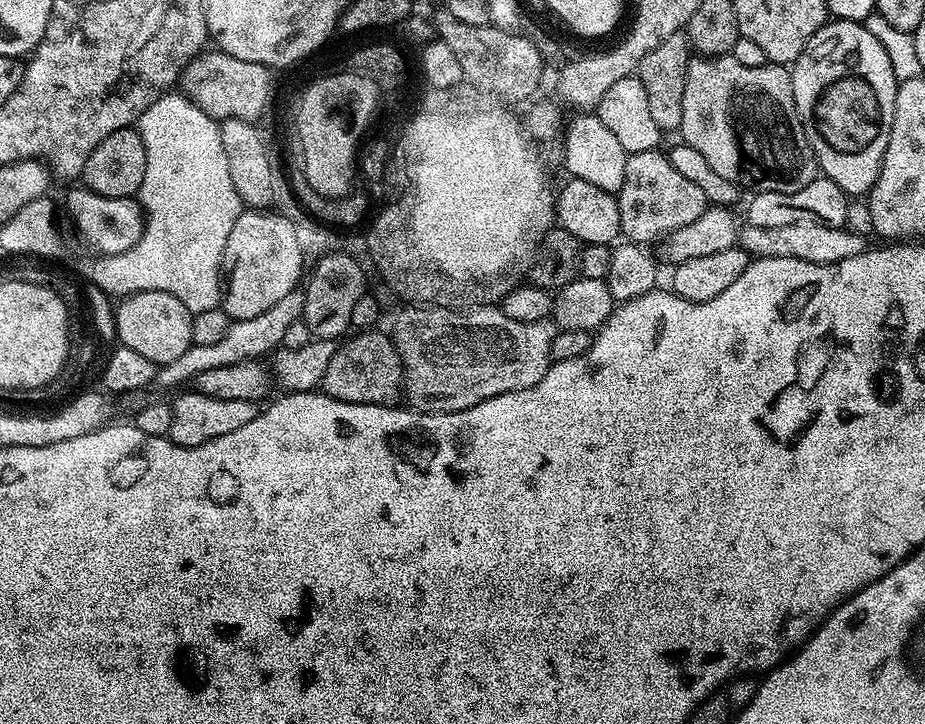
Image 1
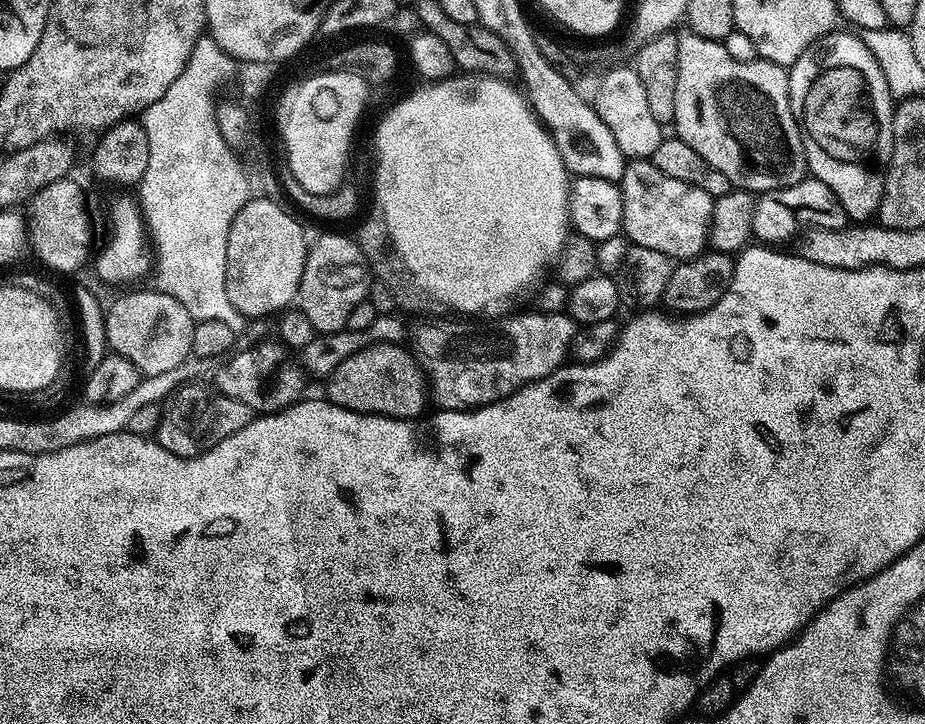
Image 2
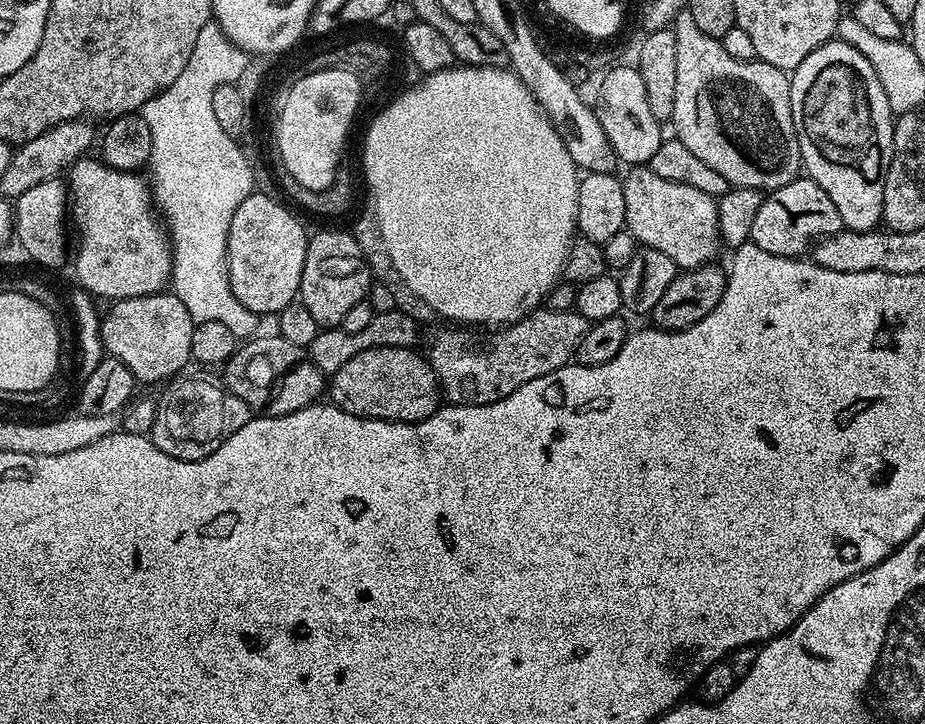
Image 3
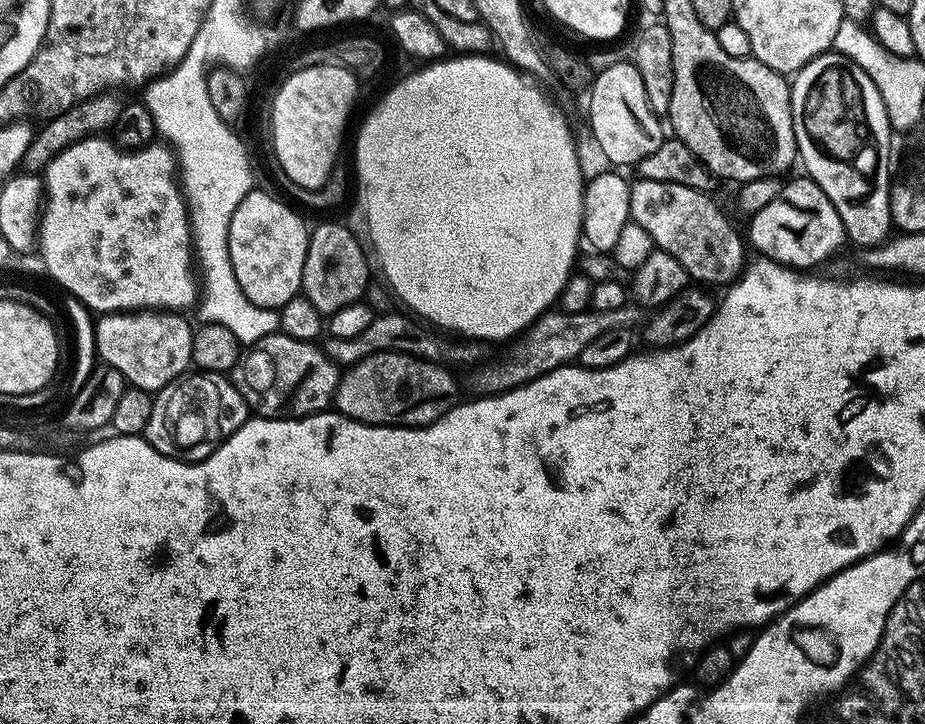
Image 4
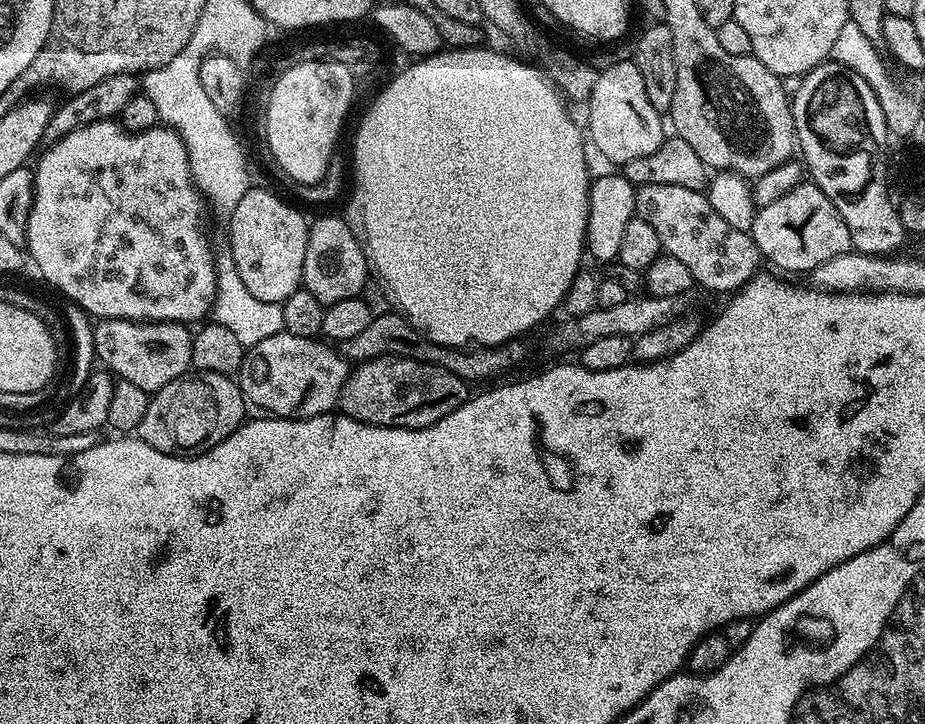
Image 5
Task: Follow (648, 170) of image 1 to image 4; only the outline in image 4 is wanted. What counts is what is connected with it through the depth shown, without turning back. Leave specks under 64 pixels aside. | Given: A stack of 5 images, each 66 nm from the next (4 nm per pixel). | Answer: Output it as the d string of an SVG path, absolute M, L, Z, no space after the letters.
M637 179L630 190L630 220L650 234L659 251L670 254L670 258L678 258L693 281L704 286L728 286L745 267L745 241L742 236L740 241L739 234L712 199L709 193L690 190L690 186Z

